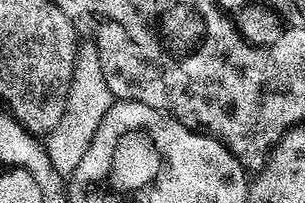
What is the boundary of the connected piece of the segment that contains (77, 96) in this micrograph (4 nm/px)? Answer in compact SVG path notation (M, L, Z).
M82 42L77 48L75 73L71 79L71 89L63 117L59 117L59 125L55 125L53 132L43 139L47 157L62 177L72 175L75 165L83 161L83 153L87 153L87 145L91 145L91 137L95 137L99 121L107 117L107 109L111 109L114 101L111 89L107 89L107 77L103 77L103 65L96 42Z

